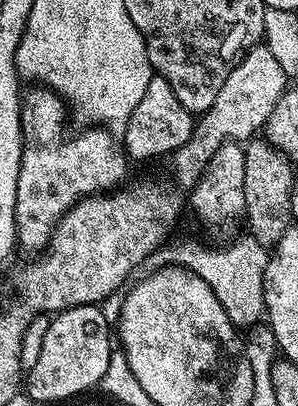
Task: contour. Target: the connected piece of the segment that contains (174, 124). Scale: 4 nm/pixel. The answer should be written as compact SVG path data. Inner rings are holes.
M155 74L148 81L148 89L144 89L144 97L140 97L140 105L136 105L136 109L132 109L132 117L126 122L124 150L131 160L158 159L161 155L173 156L174 151L183 147L192 137L195 122L196 119L192 112L184 109L184 105L180 105L180 97L176 97L176 93L172 93L172 85L168 85L168 81L162 75Z

